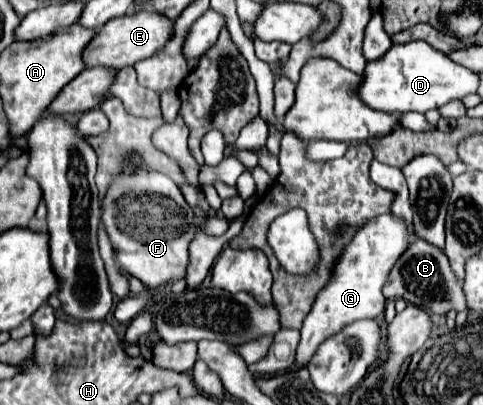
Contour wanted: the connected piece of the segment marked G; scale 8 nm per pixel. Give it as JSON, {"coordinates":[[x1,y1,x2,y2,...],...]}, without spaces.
{"coordinates":[[391,213,379,215,371,221,367,221,345,245,341,259,335,261,333,273,327,281,327,285,317,293,315,303,309,311,309,315,303,321,301,327,301,343,297,349,297,367,307,365,307,361,313,357,317,345,331,337,333,333,339,333,345,325,357,319,375,319,385,313,385,297,381,293,383,283,387,281,387,275,395,261,403,255,403,251,413,241,413,231]]}

